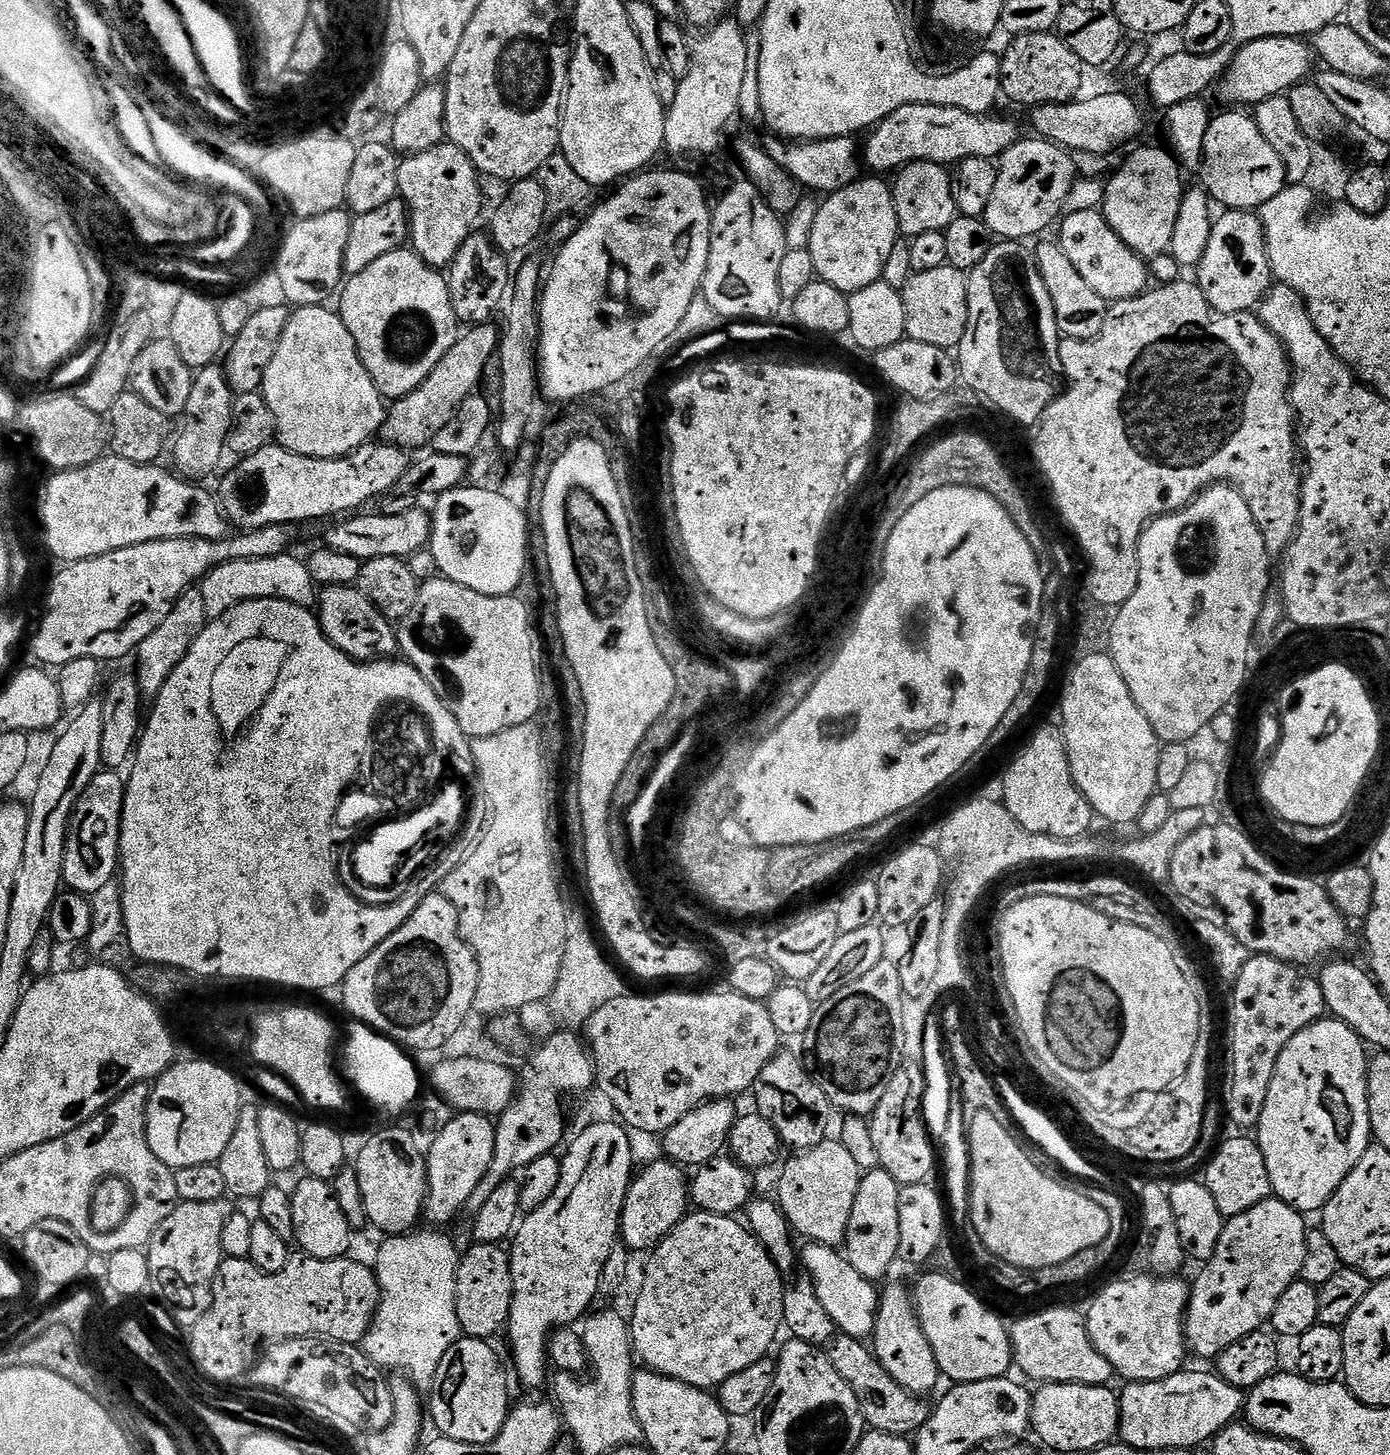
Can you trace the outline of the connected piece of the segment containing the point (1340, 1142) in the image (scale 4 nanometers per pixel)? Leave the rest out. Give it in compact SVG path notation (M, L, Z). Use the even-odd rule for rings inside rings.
M1335 1018L1316 1020L1286 1042L1286 1050L1282 1050L1278 1066L1274 1066L1274 1078L1270 1078L1270 1090L1266 1090L1266 1106L1262 1106L1260 1123L1254 1132L1262 1158L1266 1158L1266 1174L1270 1174L1275 1199L1297 1208L1302 1214L1319 1213L1338 1186L1346 1182L1350 1170L1358 1166L1362 1154L1366 1154L1374 1140L1368 1097L1369 1063L1369 1049L1359 1034Z

